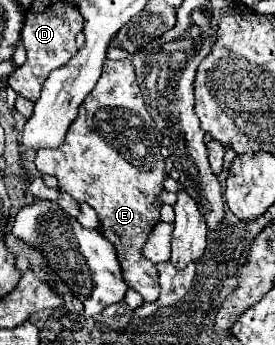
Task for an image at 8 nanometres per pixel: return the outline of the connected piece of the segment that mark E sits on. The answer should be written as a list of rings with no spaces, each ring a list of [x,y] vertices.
[[[106,59],[102,75],[80,105],[66,141],[60,147],[37,150],[34,159],[40,173],[54,175],[60,189],[76,201],[86,201],[98,213],[98,231],[114,245],[122,279],[130,289],[138,291],[146,303],[160,297],[156,265],[142,255],[150,229],[160,223],[160,193],[168,177],[164,157],[160,155],[160,141],[162,133],[146,111],[132,61]]]

